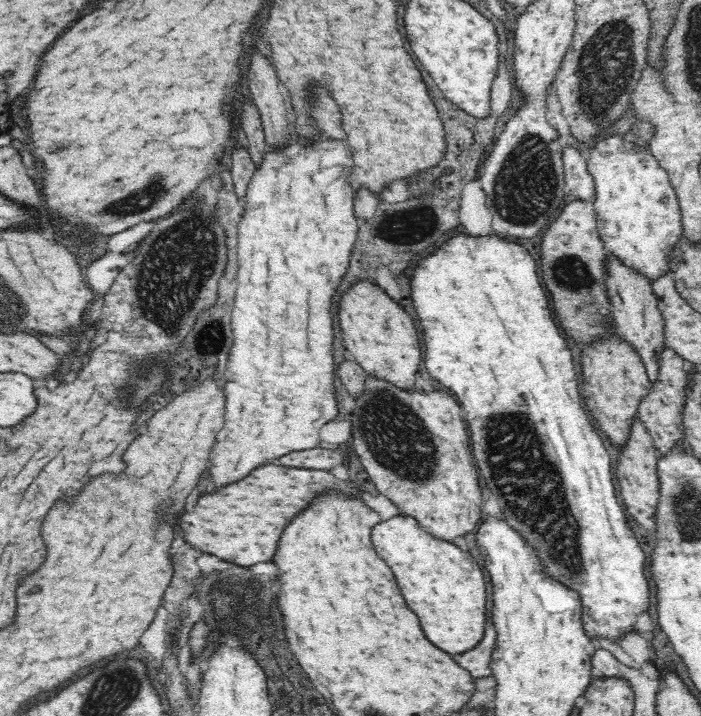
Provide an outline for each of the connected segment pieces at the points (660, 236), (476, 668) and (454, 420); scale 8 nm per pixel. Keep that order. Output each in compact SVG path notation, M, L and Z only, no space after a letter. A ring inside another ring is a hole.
M612 134L594 142L586 162L588 172L595 182L596 198L593 206L596 211L597 229L605 250L616 255L624 265L640 271L650 282L664 273L671 272L669 256L676 250L676 243L683 236L683 224L675 190L658 159L646 147L638 148L634 142L626 141L624 136Z
M488 622L482 640L476 646L462 654L452 656L474 679L492 675L491 652L494 650L497 635L494 629L494 626Z
M369 376L365 378L364 392L354 398L354 410L348 418L352 425L352 444L378 492L382 492L398 508L399 514L414 517L424 531L444 541L453 543L457 536L477 530L484 518L482 492L478 484L478 472L474 470L472 450L468 448L468 430L462 420L458 401L445 391L432 392L416 389L400 389L392 383Z

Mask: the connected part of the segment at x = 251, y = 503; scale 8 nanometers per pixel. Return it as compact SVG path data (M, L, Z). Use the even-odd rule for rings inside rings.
M264 464L252 470L252 474L248 474L240 482L200 494L196 506L190 512L184 510L178 516L176 528L194 548L206 554L214 554L232 565L251 567L260 562L272 562L284 526L302 509L314 503L310 500L316 498L316 494L324 488L340 490L346 492L346 495L354 492L360 494L354 482L342 482L327 470Z

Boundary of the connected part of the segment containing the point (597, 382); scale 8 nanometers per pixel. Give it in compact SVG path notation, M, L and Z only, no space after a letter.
M608 333L596 342L588 344L581 352L582 391L589 414L608 436L610 442L621 449L628 440L632 421L637 416L637 408L644 395L652 388L646 374L646 367L634 347L629 346L618 333Z

